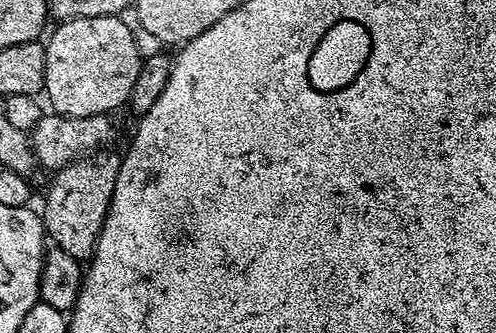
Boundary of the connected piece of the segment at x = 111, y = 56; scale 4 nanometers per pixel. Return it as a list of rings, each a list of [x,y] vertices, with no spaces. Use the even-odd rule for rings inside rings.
[[[78,16],[72,20],[64,20],[58,25],[59,29],[52,34],[48,35],[45,40],[45,47],[47,53],[45,54],[45,82],[43,83],[45,89],[45,97],[47,96],[46,103],[52,104],[54,111],[60,116],[72,116],[72,118],[85,118],[86,116],[106,116],[114,113],[114,108],[119,108],[128,103],[130,98],[130,91],[133,90],[133,84],[137,79],[138,71],[141,70],[143,61],[139,54],[139,47],[133,38],[133,34],[129,30],[129,26],[121,22],[118,16]]]

